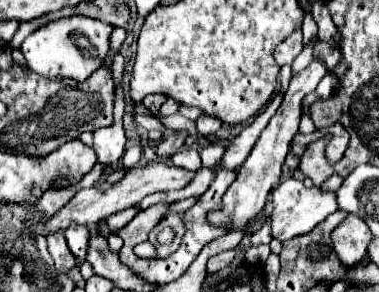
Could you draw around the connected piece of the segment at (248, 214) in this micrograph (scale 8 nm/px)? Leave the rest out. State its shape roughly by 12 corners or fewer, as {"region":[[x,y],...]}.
{"region":[[322,61],[294,75],[214,225],[248,227],[278,185],[300,125],[300,103],[328,73]]}

